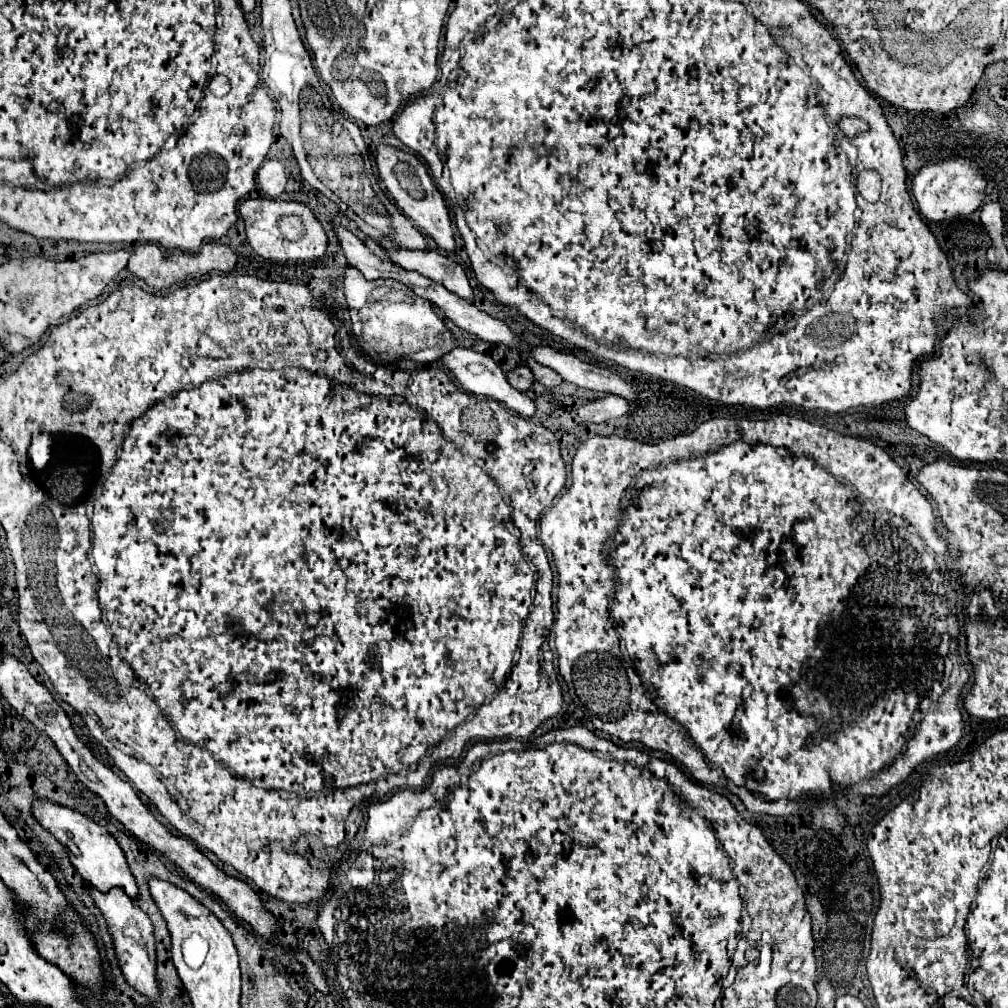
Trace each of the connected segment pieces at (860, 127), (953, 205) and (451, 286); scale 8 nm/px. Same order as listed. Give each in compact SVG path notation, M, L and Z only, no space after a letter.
M846 118L846 120L840 120L840 128L848 134L848 137L854 138L860 132L868 130L868 125L858 118Z
M952 158L940 164L926 164L912 182L912 192L918 202L920 214L934 222L974 212L984 200L984 188L986 180L982 176L982 170L966 158Z
M402 248L396 250L396 252L388 252L388 256L398 266L422 274L422 276L426 276L426 278L442 284L450 292L458 294L460 298L468 300L470 304L474 304L474 300L476 300L474 288L470 286L464 268L458 262L454 262L452 258L442 256L436 250L410 252L410 250L402 250Z

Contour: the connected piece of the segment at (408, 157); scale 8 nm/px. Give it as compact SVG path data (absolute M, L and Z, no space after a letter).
M386 144L376 146L376 166L378 166L378 174L382 184L386 186L390 198L394 200L394 204L428 236L432 236L436 240L436 244L448 252L454 250L454 234L448 222L448 208L444 204L442 194L438 192L434 180L430 178L426 166L420 162L418 156L398 150L398 148L390 148Z

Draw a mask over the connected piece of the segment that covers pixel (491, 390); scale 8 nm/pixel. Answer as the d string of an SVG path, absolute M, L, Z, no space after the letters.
M454 348L454 350L450 350L448 354L442 356L440 366L442 366L444 370L448 370L450 376L452 376L466 392L470 392L470 394L474 394L474 396L484 396L484 398L498 400L498 402L502 402L506 408L512 408L512 410L516 410L516 412L520 412L520 414L524 414L524 416L532 416L534 410L536 410L534 402L532 402L524 392L518 392L518 390L514 390L514 388L508 384L506 374L500 370L500 366L498 366L488 354L480 354L480 352L472 350L472 348Z

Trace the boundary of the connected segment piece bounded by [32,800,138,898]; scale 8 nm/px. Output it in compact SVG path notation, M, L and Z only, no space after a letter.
M42 800L40 802L34 802L32 812L38 818L38 822L68 848L72 866L96 890L108 892L112 886L122 886L130 898L136 898L138 896L138 886L136 886L134 874L130 872L130 866L126 862L126 856L124 856L122 848L118 846L118 842L110 836L110 832L106 828L98 826L90 818L86 818L84 814L80 814L76 810L70 810L66 806L54 804L50 800L48 802L46 800L44 802Z

